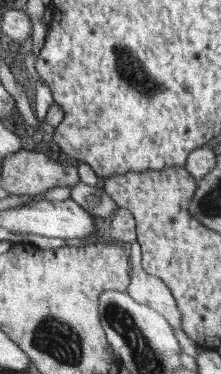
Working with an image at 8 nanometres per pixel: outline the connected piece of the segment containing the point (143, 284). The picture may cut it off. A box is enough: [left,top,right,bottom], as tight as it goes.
[127,241,183,329]

